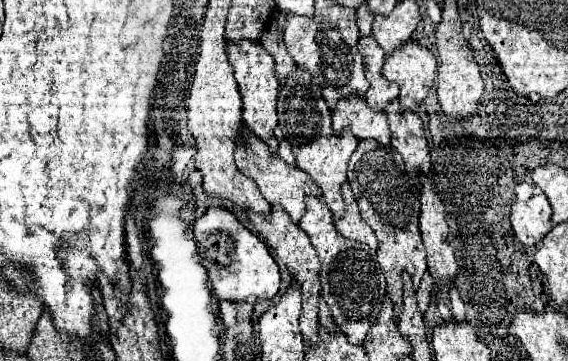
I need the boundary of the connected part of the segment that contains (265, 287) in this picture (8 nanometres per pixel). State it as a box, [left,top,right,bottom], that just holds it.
[194,207,280,301]

